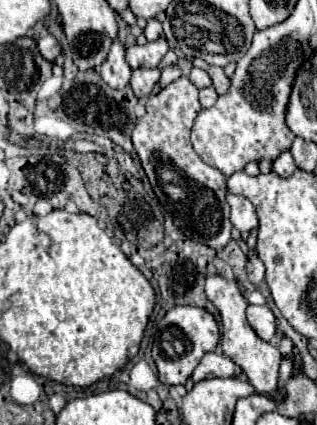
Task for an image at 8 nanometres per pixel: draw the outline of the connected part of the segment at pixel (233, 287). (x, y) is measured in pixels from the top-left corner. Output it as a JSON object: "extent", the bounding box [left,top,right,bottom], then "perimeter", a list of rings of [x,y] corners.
{"extent":[205,276,281,400],"perimeter":[[[209,276],[207,282],[205,282],[205,294],[207,294],[207,298],[213,302],[213,306],[221,314],[221,348],[223,348],[223,354],[229,356],[237,366],[243,368],[243,372],[247,374],[249,384],[259,394],[265,394],[265,396],[281,400],[281,392],[279,392],[279,362],[281,362],[281,352],[279,352],[277,346],[261,340],[253,332],[253,328],[247,324],[247,318],[245,318],[247,300],[243,298],[239,284],[235,280],[229,282],[223,276]]]}

